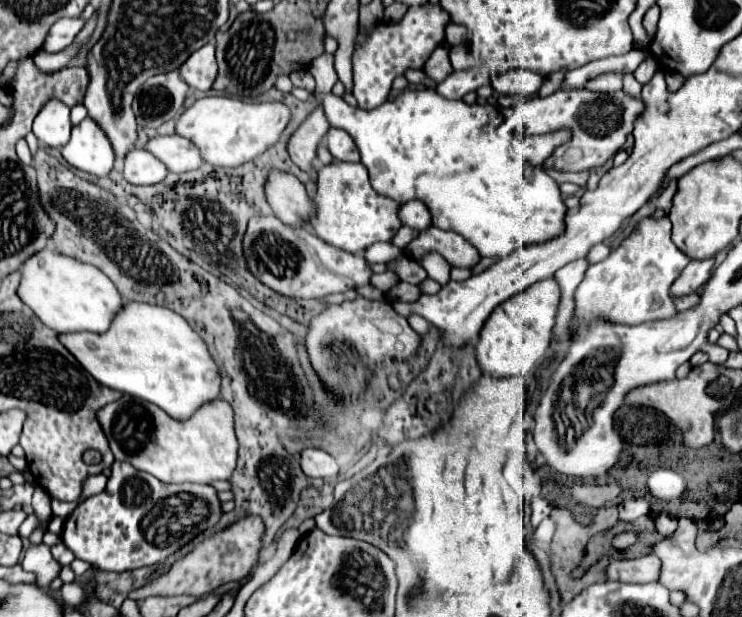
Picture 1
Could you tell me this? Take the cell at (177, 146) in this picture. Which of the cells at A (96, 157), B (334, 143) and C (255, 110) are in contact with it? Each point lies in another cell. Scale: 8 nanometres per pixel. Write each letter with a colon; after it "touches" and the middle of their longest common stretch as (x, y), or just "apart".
A: apart
B: apart
C: touches (191, 142)

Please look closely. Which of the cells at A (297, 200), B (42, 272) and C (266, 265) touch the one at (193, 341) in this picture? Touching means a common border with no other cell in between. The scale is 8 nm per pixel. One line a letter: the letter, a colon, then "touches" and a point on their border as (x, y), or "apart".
A: apart
B: touches (93, 331)
C: apart

